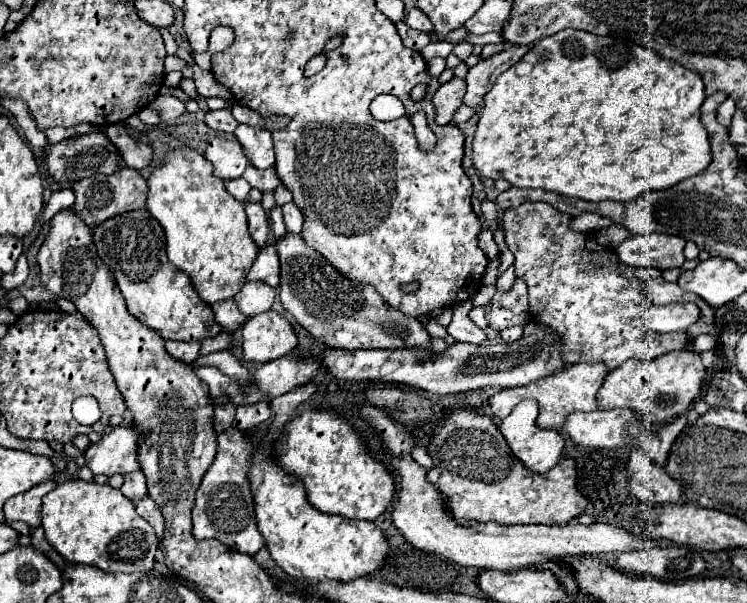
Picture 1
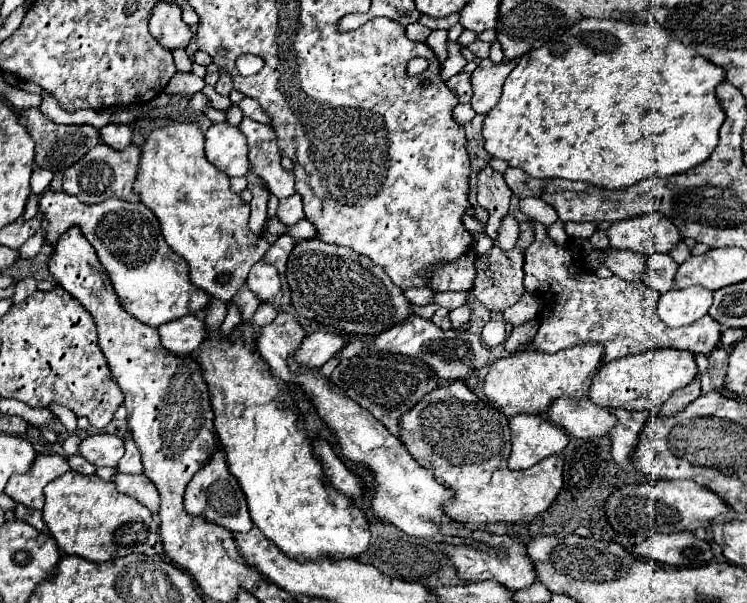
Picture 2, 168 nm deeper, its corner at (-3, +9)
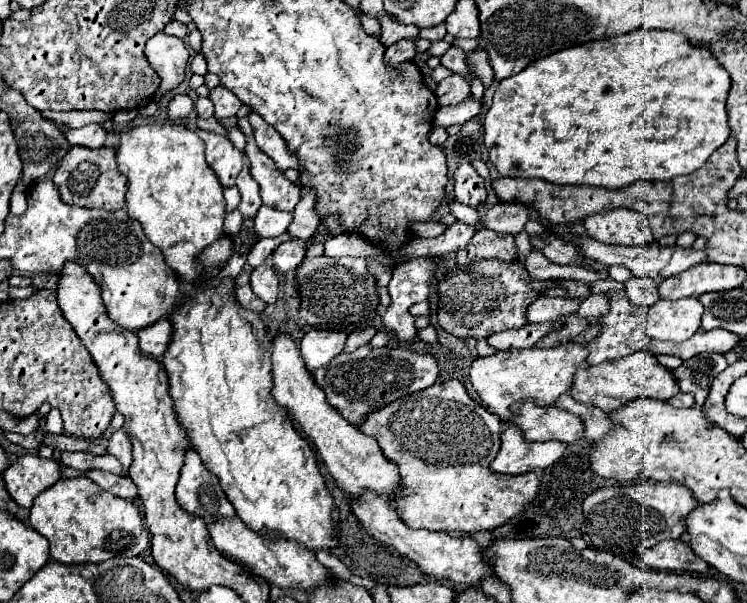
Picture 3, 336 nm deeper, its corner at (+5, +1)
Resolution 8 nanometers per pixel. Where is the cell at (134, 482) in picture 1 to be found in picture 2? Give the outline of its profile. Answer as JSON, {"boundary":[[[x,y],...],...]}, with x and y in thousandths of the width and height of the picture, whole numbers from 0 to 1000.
{"boundary":[[[175,723],[167,726],[167,753],[165,760],[159,763],[157,769],[157,779],[159,783],[170,783],[170,786],[186,786],[191,783],[191,773],[189,773],[189,753],[178,733]]]}

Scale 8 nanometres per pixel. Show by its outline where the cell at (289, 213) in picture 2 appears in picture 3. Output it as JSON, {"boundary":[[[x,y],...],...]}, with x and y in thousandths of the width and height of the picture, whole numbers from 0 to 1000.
{"boundary":[[[349,342],[344,358],[341,358],[341,385],[355,395],[355,391],[376,391],[387,371],[392,365],[392,355],[390,352],[379,352],[379,348],[368,348],[368,345],[357,345],[357,342]]]}

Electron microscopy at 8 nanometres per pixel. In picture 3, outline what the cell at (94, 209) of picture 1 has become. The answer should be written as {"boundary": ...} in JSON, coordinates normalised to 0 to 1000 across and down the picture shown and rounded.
{"boundary":[[[98,242],[90,259],[82,265],[71,305],[76,308],[82,332],[90,338],[111,342],[111,345],[138,345],[138,348],[162,348],[167,342],[167,318],[170,318],[170,292],[157,282],[154,272],[154,245],[111,245]]]}

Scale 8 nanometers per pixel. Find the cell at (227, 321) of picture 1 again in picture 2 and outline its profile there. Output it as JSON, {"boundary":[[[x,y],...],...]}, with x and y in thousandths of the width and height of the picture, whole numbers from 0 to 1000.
{"boundary":[[[325,471],[325,474],[320,478],[320,484],[315,488],[312,501],[323,511],[323,524],[325,524],[325,531],[333,531],[333,527],[339,524],[339,517],[341,517],[341,514],[347,511],[347,504],[349,504],[349,498],[333,481],[331,471]]]}

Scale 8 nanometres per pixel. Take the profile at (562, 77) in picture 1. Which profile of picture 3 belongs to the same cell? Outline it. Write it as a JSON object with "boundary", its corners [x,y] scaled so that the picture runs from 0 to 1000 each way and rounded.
{"boundary":[[[853,46],[850,53],[829,56],[821,63],[807,63],[797,70],[783,70],[778,76],[767,76],[751,86],[743,86],[738,93],[730,93],[714,106],[708,106],[695,123],[687,123],[665,139],[660,172],[655,186],[649,189],[647,202],[647,235],[655,252],[655,265],[665,279],[671,292],[684,295],[724,295],[740,305],[791,305],[791,308],[807,308],[807,312],[837,312],[853,299],[901,299],[906,292],[920,292],[930,282],[936,282],[946,262],[976,229],[976,206],[973,206],[973,186],[971,186],[971,163],[976,156],[979,129],[968,109],[960,106],[960,100],[938,80],[930,80],[920,70],[914,56],[893,53],[893,50],[863,50]]]}

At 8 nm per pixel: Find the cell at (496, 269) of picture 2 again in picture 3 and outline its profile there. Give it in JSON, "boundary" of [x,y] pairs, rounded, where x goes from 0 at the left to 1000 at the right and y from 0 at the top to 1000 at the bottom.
{"boundary":[[[644,381],[633,391],[625,411],[612,418],[612,441],[617,448],[628,444],[633,434],[665,428],[673,434],[689,434],[692,431],[692,405],[689,391],[684,388],[668,388],[663,381]]]}

